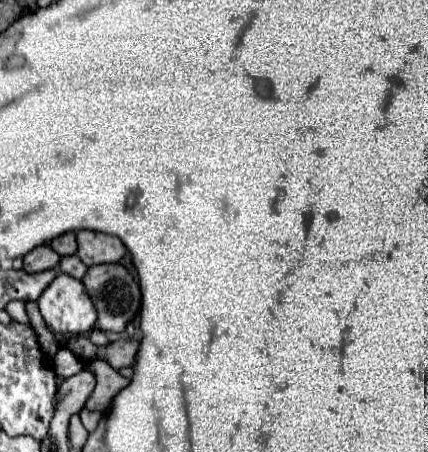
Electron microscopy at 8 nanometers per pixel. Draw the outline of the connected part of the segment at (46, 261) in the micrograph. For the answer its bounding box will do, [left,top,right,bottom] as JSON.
[24,244,60,274]

